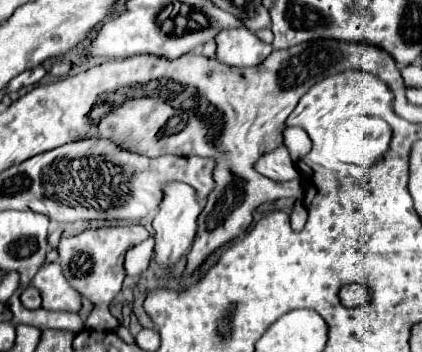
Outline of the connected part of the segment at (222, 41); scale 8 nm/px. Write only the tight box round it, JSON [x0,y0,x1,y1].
[216,26,272,66]

